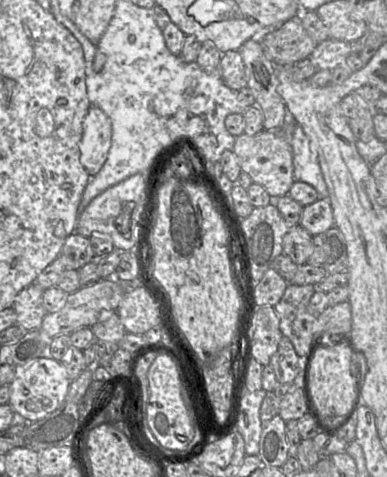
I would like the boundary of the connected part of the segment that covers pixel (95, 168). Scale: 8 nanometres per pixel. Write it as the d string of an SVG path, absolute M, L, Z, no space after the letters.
M91 106L83 121L79 142L80 163L94 176L105 163L111 147L112 125L108 116L98 107Z

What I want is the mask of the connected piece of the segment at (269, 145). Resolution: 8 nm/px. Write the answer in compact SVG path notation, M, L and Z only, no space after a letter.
M283 130L267 131L249 136L244 133L236 137L232 149L240 161L242 171L249 174L254 183L262 185L272 197L288 195L295 181L292 146Z

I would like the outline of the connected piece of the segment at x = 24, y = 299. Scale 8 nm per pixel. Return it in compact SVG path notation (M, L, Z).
M34 282L15 297L12 307L16 313L16 324L25 331L39 329L47 314L42 301L44 290Z

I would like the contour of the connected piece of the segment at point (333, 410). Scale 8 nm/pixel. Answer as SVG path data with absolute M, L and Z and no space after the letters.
M341 344L318 349L311 360L308 388L322 418L332 421L344 420L353 411L359 396L351 348Z

